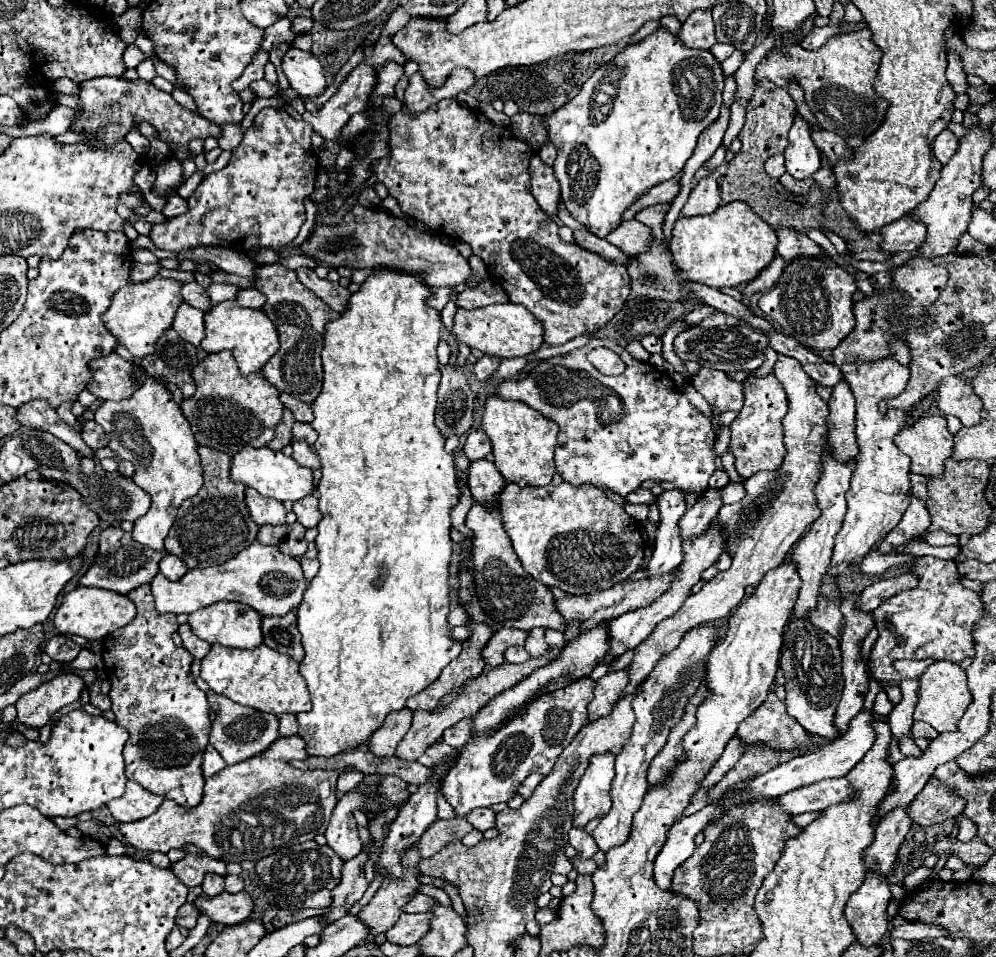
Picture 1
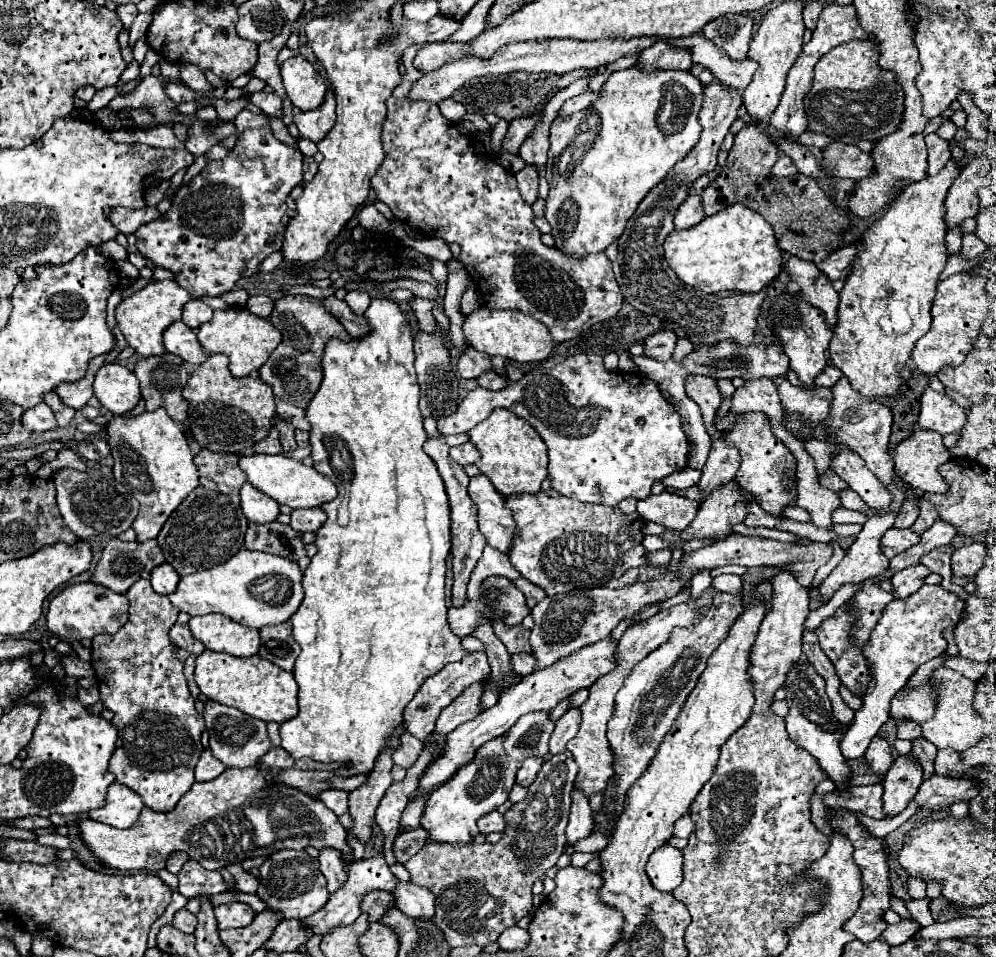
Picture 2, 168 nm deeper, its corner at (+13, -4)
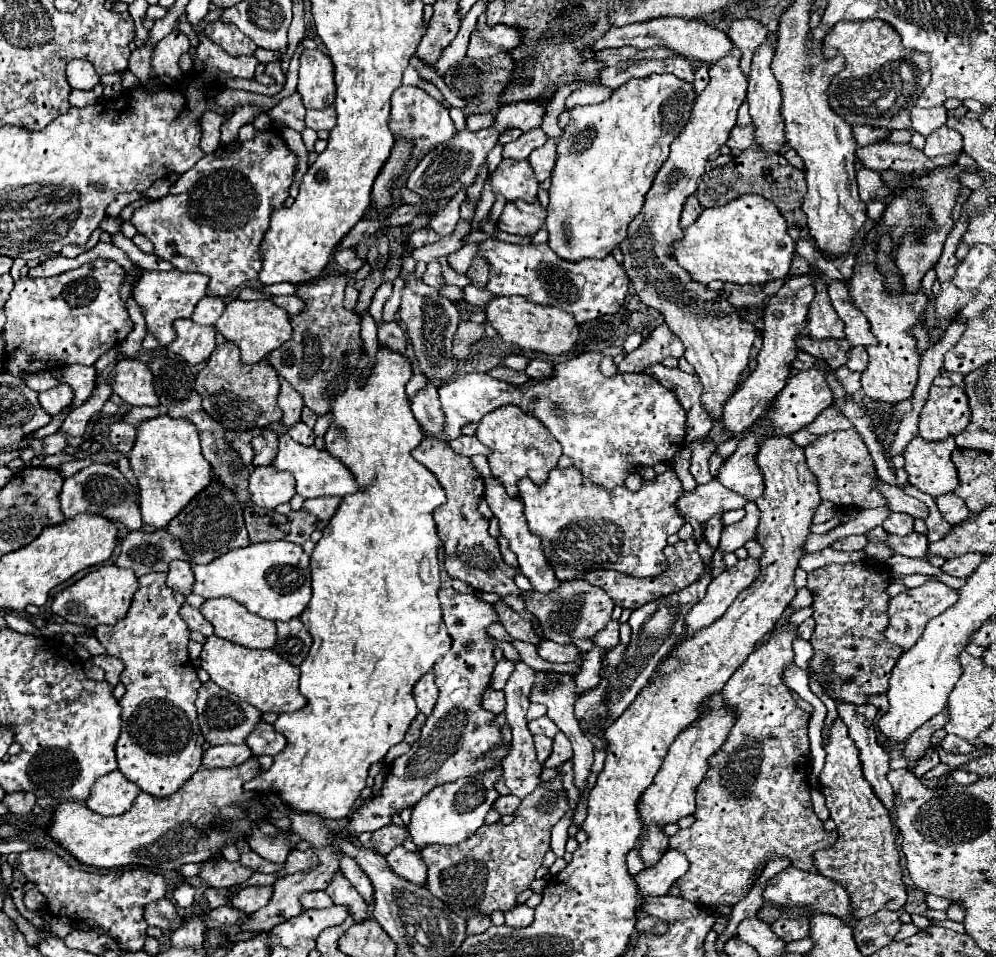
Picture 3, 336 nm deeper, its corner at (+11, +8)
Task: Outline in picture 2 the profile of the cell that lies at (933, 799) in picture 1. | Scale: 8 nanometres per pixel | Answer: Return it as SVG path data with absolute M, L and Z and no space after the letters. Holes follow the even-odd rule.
M934 774L930 780L922 782L916 802L920 808L928 810L942 810L952 806L956 800L972 800L978 796L980 784L976 780L964 780L964 778L946 778Z

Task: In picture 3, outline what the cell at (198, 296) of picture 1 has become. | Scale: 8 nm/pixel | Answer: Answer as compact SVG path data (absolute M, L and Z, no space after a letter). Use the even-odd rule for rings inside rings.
M204 296L204 298L196 304L196 308L194 308L192 322L204 324L204 326L212 326L212 324L222 316L224 306L226 306L226 304L224 304L218 296Z

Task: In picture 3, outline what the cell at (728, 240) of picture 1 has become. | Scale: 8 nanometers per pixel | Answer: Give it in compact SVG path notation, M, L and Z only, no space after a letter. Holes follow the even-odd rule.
M746 194L722 206L706 208L694 224L684 228L684 238L674 244L674 256L694 280L704 284L712 280L766 284L788 276L794 248L796 242L788 236L786 220L778 208L758 194Z

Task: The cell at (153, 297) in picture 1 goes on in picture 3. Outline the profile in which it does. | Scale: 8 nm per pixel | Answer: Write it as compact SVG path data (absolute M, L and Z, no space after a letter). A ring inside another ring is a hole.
M144 270L142 272L142 276L138 278L138 282L132 290L132 298L142 308L148 332L162 346L168 346L174 340L172 322L178 318L190 318L192 316L198 300L206 296L206 284L208 284L208 276L204 276L204 274L186 274L186 272L178 272L178 270L170 270L170 272Z

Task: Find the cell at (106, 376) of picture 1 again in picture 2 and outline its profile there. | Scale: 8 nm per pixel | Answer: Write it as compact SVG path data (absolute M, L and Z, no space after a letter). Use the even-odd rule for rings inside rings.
M118 362L104 364L98 370L94 380L94 396L116 416L124 416L142 400L138 378Z

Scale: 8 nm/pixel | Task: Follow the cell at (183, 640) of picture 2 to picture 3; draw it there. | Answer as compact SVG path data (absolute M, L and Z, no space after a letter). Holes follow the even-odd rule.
M184 604L184 606L180 608L180 616L182 616L182 620L188 624L188 628L190 628L190 630L200 632L200 634L204 634L206 638L214 634L214 632L212 632L212 626L210 626L210 624L208 624L208 620L200 614L200 610L198 610L198 608L192 608L192 606Z

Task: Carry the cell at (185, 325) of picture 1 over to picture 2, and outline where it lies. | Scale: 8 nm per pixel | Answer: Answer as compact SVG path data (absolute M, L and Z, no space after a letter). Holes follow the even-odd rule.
M176 322L166 328L164 346L168 352L180 356L184 362L190 364L202 364L208 358L196 338L196 330L188 328L184 322Z

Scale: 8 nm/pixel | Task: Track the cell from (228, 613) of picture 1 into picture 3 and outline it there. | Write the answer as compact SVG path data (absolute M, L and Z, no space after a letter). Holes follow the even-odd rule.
M214 598L214 600L206 600L200 606L202 616L214 626L214 634L220 638L226 638L234 644L246 646L246 648L272 648L276 642L276 626L274 622L260 618L256 614L250 614L242 604L238 604L232 598Z

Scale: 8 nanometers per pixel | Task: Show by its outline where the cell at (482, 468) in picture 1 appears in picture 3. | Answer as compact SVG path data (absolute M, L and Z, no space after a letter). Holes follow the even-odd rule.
M494 476L484 478L484 500L488 502L488 506L490 506L492 514L494 514L494 518L496 518L498 524L500 524L500 534L508 540L510 550L518 556L520 572L530 580L532 588L534 588L536 592L544 592L544 594L550 592L550 590L554 590L554 588L560 584L560 580L556 580L554 570L546 564L546 558L544 558L544 552L542 552L542 548L540 548L538 536L530 534L530 530L528 530L526 516L524 516L524 512L522 512L524 504L522 504L518 498L508 496L506 490L502 488L502 482L496 480Z

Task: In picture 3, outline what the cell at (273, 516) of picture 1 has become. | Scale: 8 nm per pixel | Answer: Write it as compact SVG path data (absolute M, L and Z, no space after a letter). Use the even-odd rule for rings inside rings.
M258 466L248 478L252 504L260 508L276 508L290 502L294 492L294 478L290 472L276 472L272 466Z

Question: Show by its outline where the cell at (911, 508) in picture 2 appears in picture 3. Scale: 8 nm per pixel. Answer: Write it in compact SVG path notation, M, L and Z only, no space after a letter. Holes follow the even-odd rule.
M890 512L890 516L884 520L882 528L884 528L886 532L906 536L906 534L910 534L910 532L914 530L912 524L914 524L914 518L912 518L912 516L906 516L906 514L902 514L902 512Z

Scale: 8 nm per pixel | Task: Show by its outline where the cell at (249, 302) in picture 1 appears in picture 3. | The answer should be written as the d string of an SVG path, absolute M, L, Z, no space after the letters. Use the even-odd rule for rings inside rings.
M272 296L270 300L284 308L288 314L298 314L302 310L302 300L298 296Z

